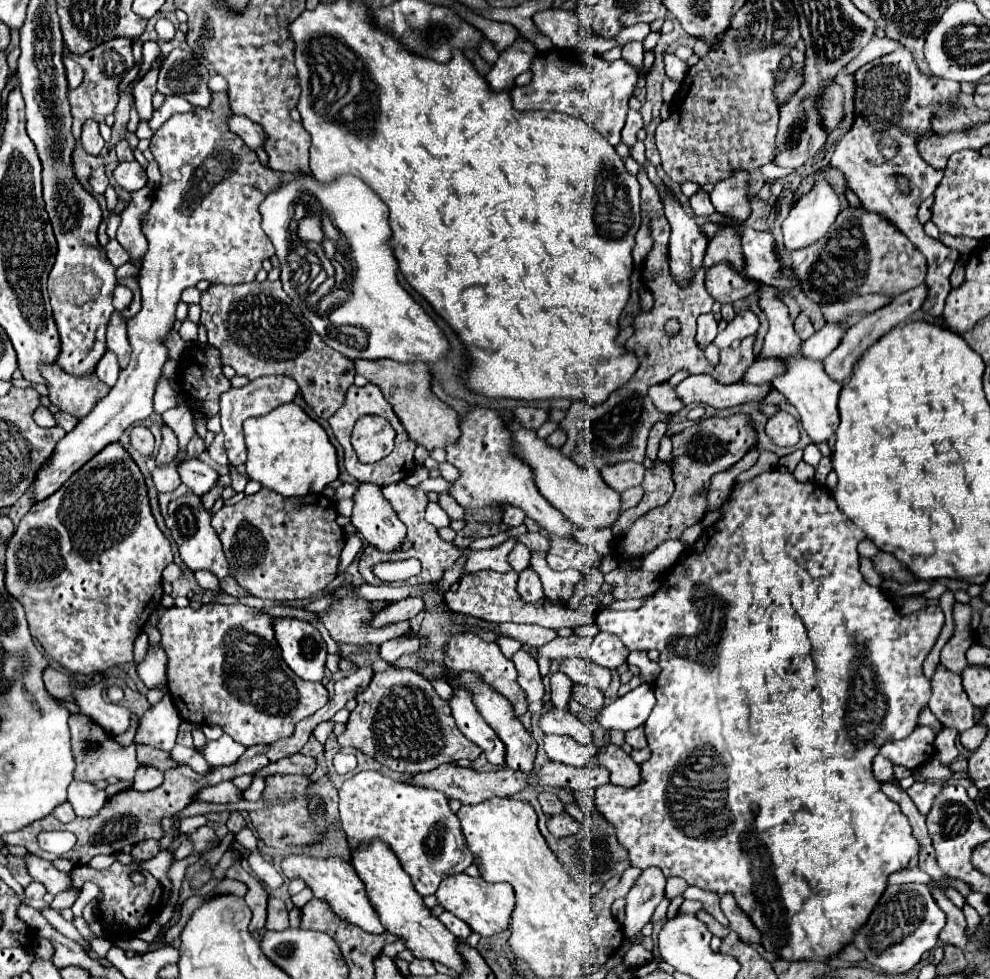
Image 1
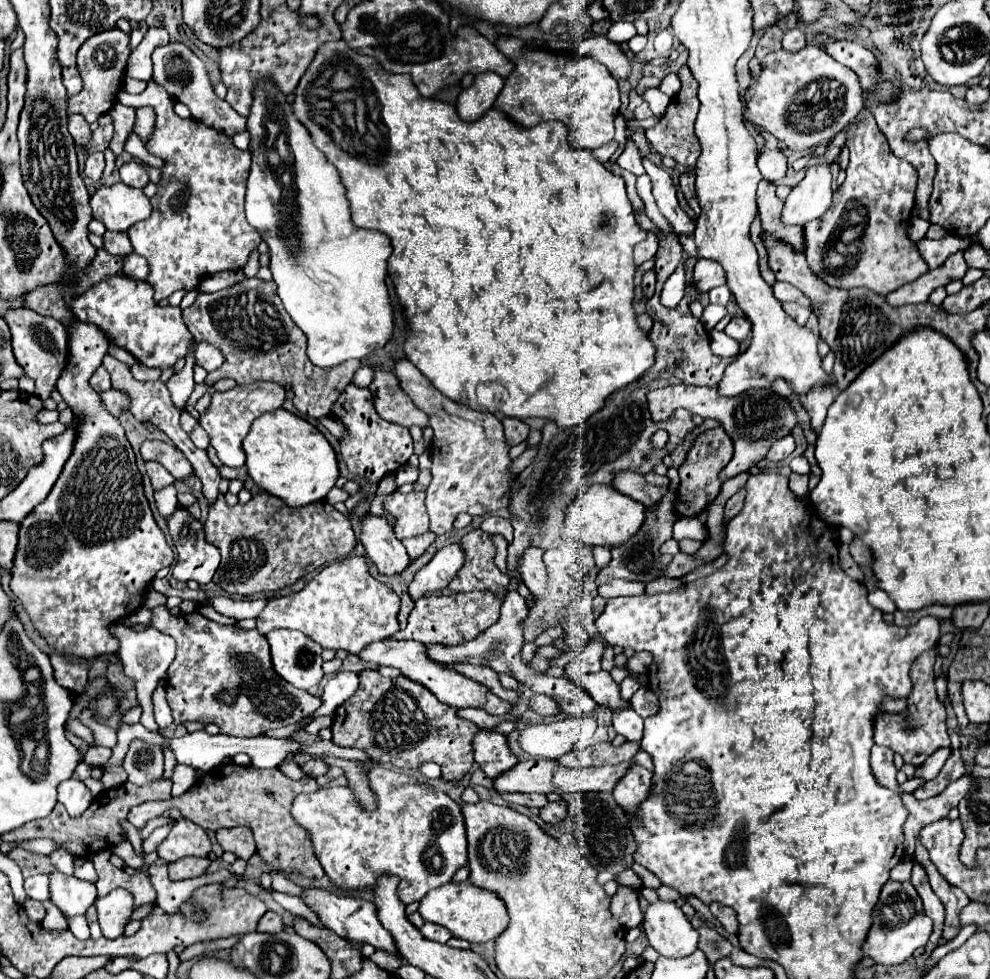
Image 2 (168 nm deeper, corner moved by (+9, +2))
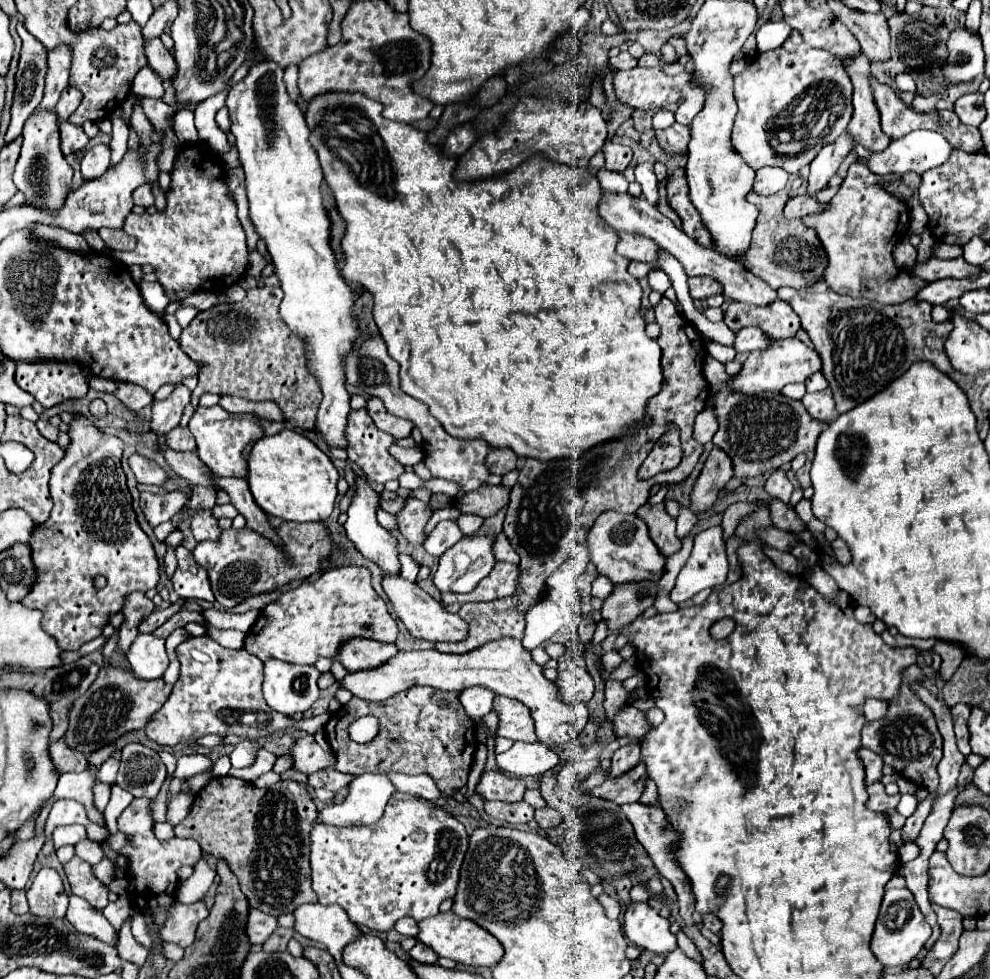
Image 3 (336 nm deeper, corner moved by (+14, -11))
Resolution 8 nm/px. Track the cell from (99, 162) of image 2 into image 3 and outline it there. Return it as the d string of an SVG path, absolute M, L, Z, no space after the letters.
M96 144L82 156L82 176L86 180L98 178L110 166L110 146Z

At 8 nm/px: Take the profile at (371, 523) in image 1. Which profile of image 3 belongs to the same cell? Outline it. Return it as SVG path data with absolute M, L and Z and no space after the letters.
M390 576L382 580L382 588L386 590L400 622L404 628L410 632L412 638L416 640L426 640L426 642L460 642L468 634L468 626L458 614L450 614L444 610L444 604L434 600L428 592L424 592L420 586L406 582L402 576Z

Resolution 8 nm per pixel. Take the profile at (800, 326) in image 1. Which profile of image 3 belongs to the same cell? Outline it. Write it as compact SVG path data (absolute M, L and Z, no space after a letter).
M780 298L766 306L732 302L724 312L724 322L734 332L746 326L760 328L774 340L792 338L800 330L800 318L792 310L792 306Z

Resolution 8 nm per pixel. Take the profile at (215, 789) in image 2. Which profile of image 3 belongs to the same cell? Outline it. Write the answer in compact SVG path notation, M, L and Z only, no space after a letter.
M224 776L212 778L208 786L198 792L188 816L176 826L176 836L198 840L204 852L226 860L230 870L238 876L240 890L246 894L250 906L270 916L282 916L294 912L298 904L318 902L310 880L310 826L316 816L314 798L300 782L280 780L270 788L256 788L250 782Z

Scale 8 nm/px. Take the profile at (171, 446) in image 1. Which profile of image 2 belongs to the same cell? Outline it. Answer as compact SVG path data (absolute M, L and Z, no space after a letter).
M147 461L145 467L147 467L147 473L149 473L151 483L153 483L155 489L161 489L161 487L165 487L165 485L169 485L169 483L175 481L175 479L171 477L171 473L167 473L167 471L163 469L163 465L159 465L157 461Z

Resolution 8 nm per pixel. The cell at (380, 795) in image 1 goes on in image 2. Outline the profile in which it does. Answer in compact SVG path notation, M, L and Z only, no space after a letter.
M371 767L367 771L367 781L371 781L371 789L375 789L377 799L375 811L365 811L355 801L351 785L343 785L343 787L327 787L313 795L297 795L291 813L297 823L309 829L315 853L321 861L321 867L331 877L331 881L335 881L343 889L347 887L371 889L381 873L391 873L401 879L397 895L405 905L421 901L429 889L449 883L455 871L467 863L467 839L461 805L455 803L451 797L447 797L443 791L425 787L412 776L385 767Z

